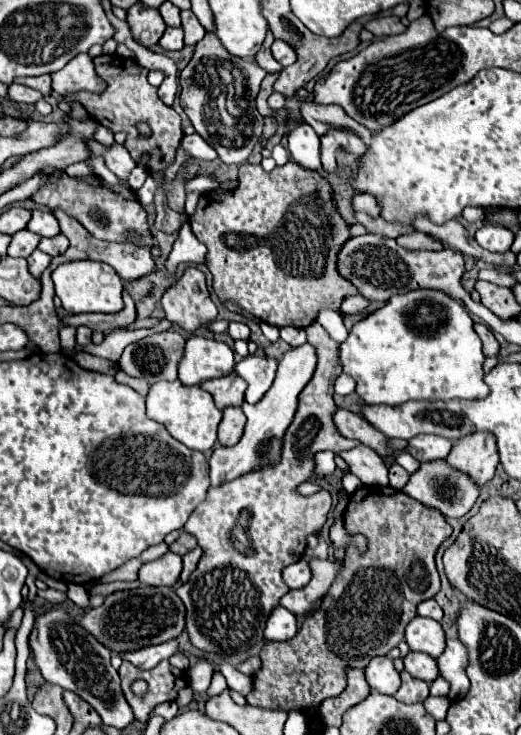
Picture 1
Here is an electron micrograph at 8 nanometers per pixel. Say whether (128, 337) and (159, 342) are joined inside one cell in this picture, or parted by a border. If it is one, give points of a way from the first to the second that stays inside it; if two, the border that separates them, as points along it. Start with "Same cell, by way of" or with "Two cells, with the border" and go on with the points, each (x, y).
Two cells, with the border (118, 362), (128, 345), (144, 339), (144, 337), (150, 337), (154, 333), (163, 333), (172, 328)

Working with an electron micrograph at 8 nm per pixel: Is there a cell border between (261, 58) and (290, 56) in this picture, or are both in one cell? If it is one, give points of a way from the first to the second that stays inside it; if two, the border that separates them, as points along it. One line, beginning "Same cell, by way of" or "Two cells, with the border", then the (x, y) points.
Two cells, with the border (275, 40), (272, 43), (271, 52), (274, 56), (274, 59), (276, 59), (276, 61), (278, 61), (278, 63), (280, 63), (280, 65), (283, 68)

